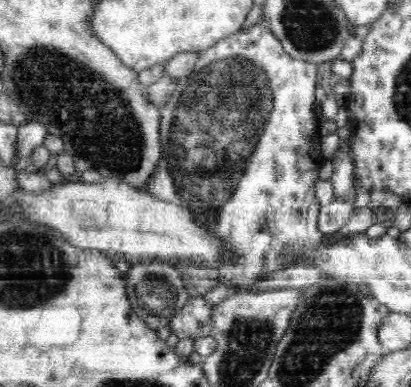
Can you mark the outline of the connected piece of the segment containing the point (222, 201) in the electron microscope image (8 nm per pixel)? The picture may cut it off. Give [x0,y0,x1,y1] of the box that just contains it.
[145,21,326,288]

